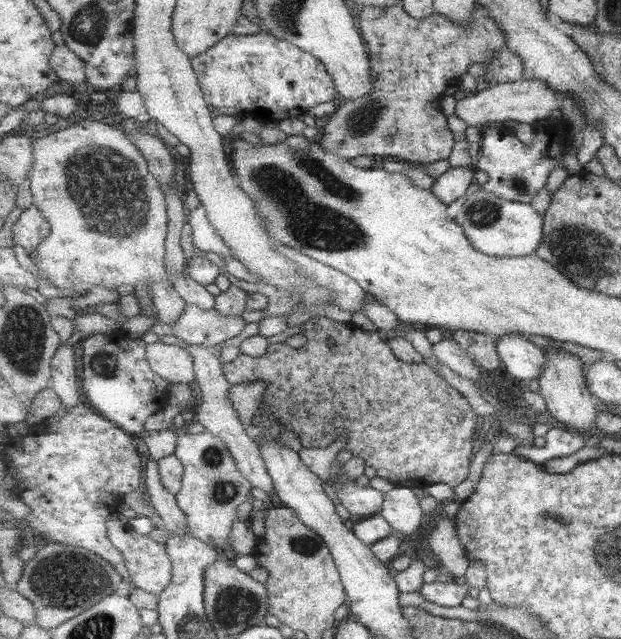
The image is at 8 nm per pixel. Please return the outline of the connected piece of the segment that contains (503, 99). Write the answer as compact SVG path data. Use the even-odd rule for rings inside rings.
M540 79L520 80L514 82L500 83L490 86L476 94L468 93L467 97L457 102L455 114L465 121L468 125L487 128L486 123L506 122L512 120L525 122L533 127L558 109L556 96L558 91L548 87L548 82Z

